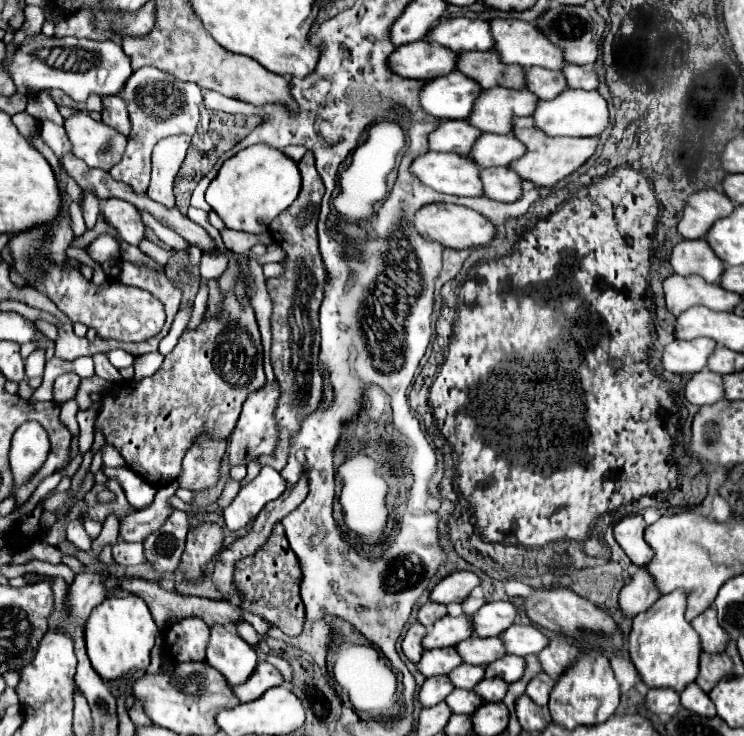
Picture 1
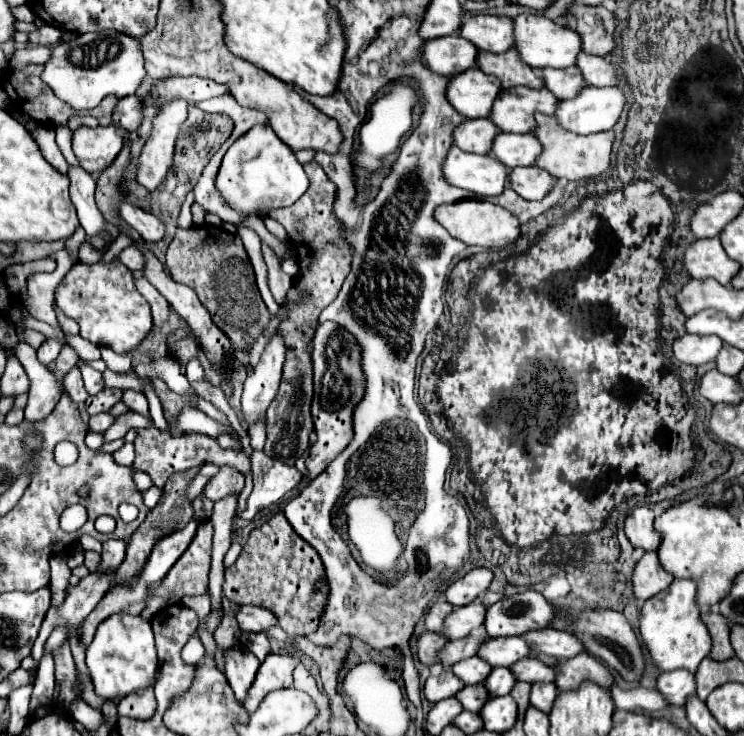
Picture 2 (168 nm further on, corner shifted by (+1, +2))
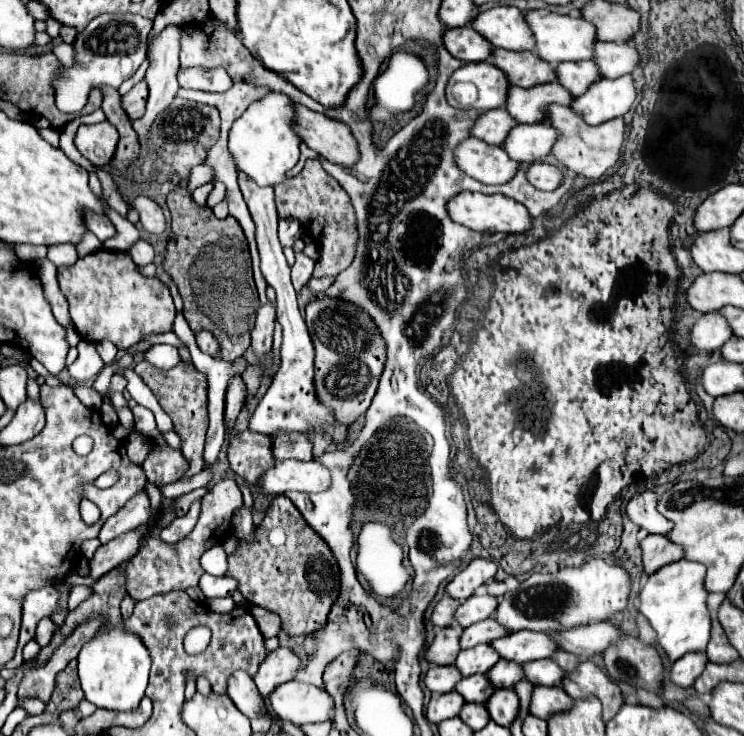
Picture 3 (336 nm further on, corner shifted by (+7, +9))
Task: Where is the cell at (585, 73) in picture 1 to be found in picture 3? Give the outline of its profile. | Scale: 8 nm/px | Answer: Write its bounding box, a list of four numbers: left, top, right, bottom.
[593,43,639,79]

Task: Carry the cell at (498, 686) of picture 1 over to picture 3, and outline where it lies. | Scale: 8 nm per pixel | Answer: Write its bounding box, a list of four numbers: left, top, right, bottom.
[487,659,523,689]

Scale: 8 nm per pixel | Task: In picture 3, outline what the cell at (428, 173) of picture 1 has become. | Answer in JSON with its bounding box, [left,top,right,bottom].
[455,137,519,185]

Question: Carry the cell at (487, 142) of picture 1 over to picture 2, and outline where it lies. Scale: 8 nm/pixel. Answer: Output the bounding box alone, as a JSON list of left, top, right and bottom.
[491,132,541,168]

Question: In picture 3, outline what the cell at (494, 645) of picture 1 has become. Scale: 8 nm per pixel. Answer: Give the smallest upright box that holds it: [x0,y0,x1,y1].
[489,631,557,665]

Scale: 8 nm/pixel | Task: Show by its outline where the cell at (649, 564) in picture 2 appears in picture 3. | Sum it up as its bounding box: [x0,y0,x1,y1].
[641,535,683,577]

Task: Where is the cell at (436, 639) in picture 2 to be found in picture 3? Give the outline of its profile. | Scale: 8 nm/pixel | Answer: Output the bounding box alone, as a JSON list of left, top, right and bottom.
[425,623,463,665]

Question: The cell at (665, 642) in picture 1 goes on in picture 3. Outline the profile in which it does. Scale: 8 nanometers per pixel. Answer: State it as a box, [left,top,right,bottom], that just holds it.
[639,559,711,661]

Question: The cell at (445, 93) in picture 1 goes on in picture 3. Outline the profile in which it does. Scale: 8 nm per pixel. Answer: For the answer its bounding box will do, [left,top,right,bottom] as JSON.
[447,61,509,113]

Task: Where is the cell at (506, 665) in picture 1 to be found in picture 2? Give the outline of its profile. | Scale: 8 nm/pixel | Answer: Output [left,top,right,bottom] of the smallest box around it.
[511,658,555,682]

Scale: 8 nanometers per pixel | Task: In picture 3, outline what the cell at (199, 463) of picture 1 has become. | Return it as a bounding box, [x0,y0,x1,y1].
[125,479,243,603]

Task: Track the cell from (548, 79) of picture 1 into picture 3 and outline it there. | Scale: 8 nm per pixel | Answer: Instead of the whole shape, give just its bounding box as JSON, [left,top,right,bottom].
[555,61,597,95]

